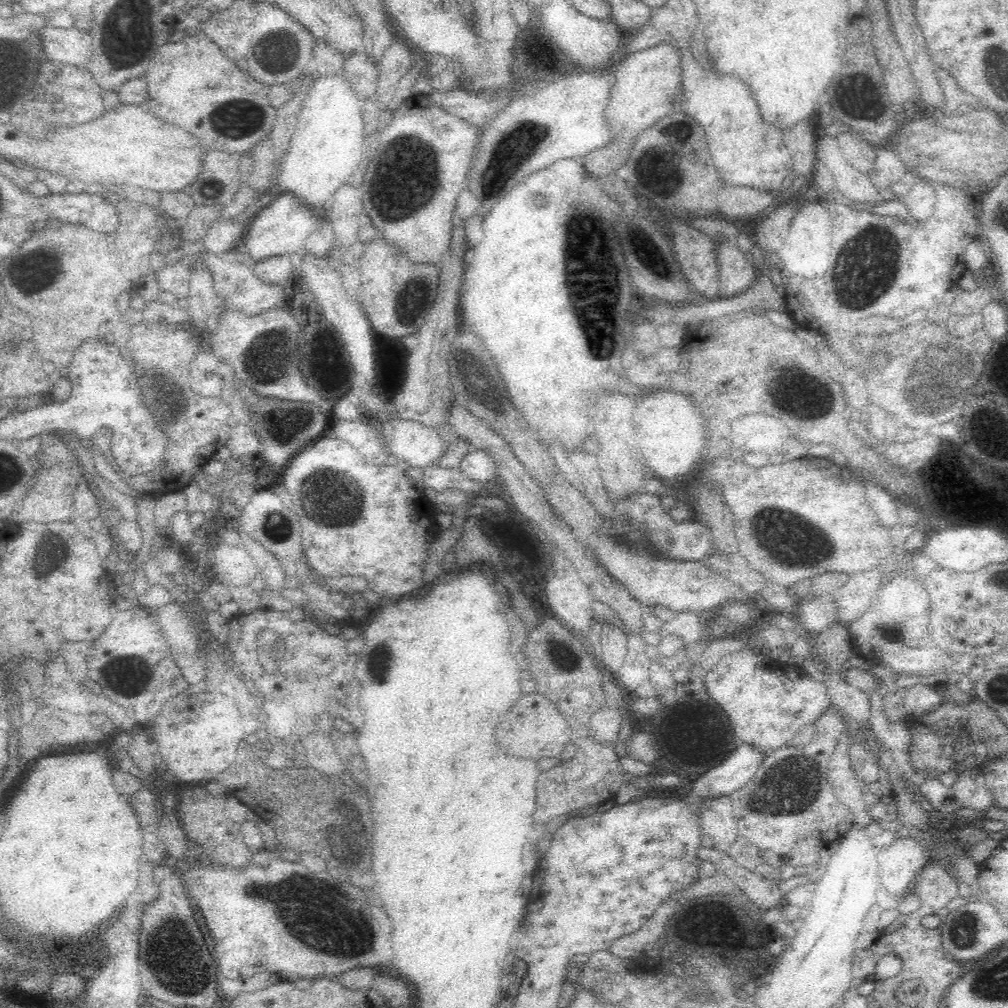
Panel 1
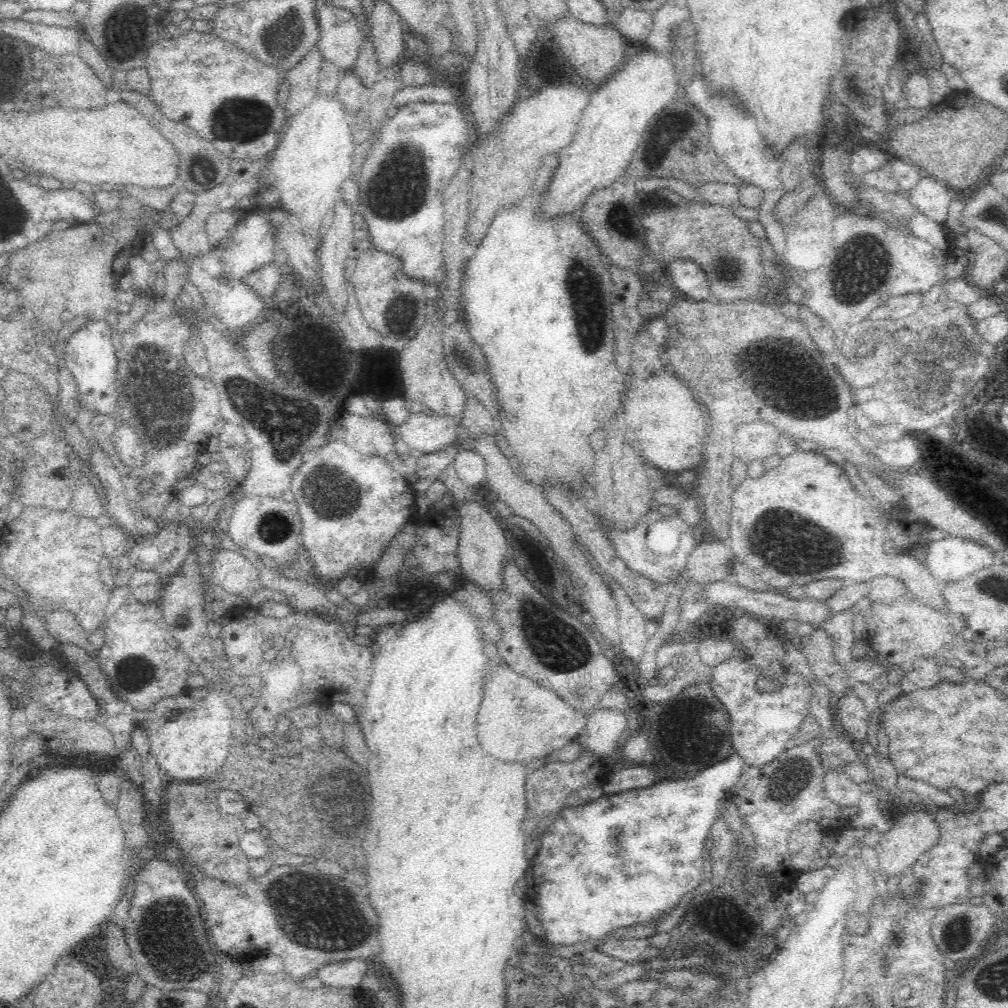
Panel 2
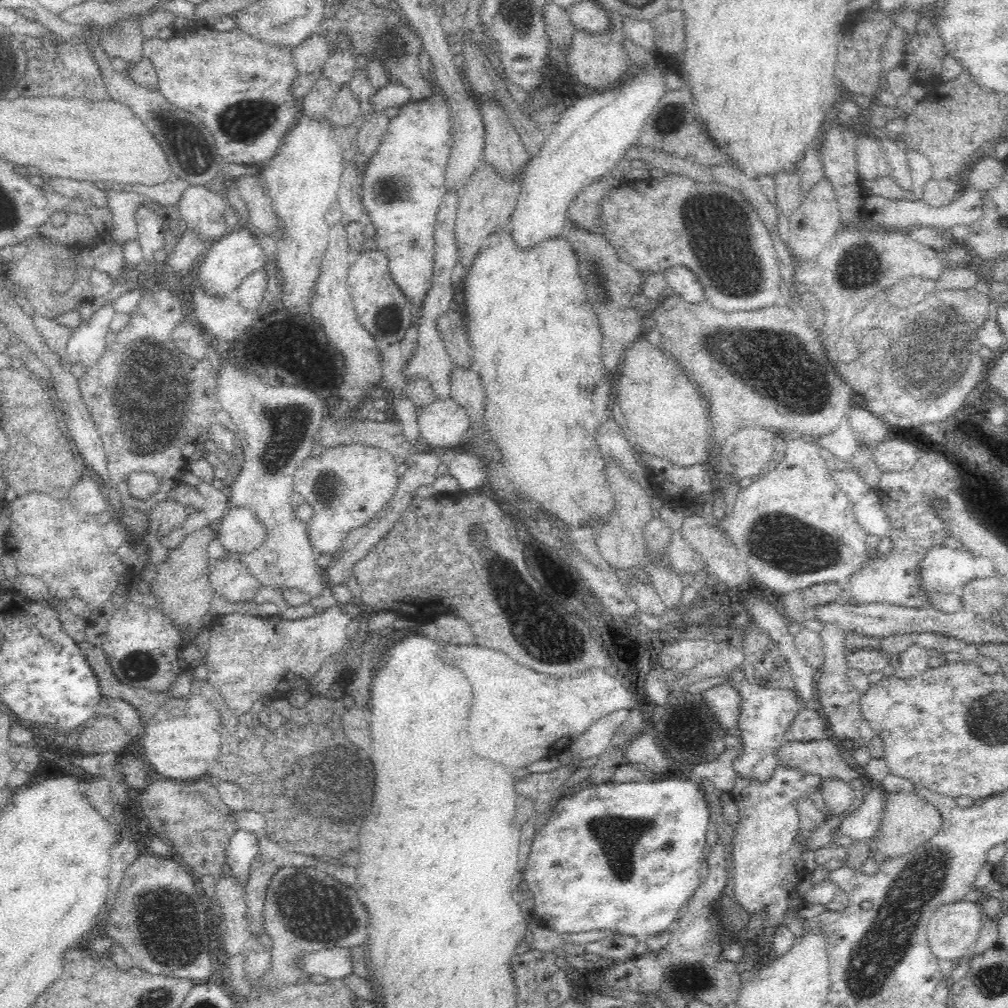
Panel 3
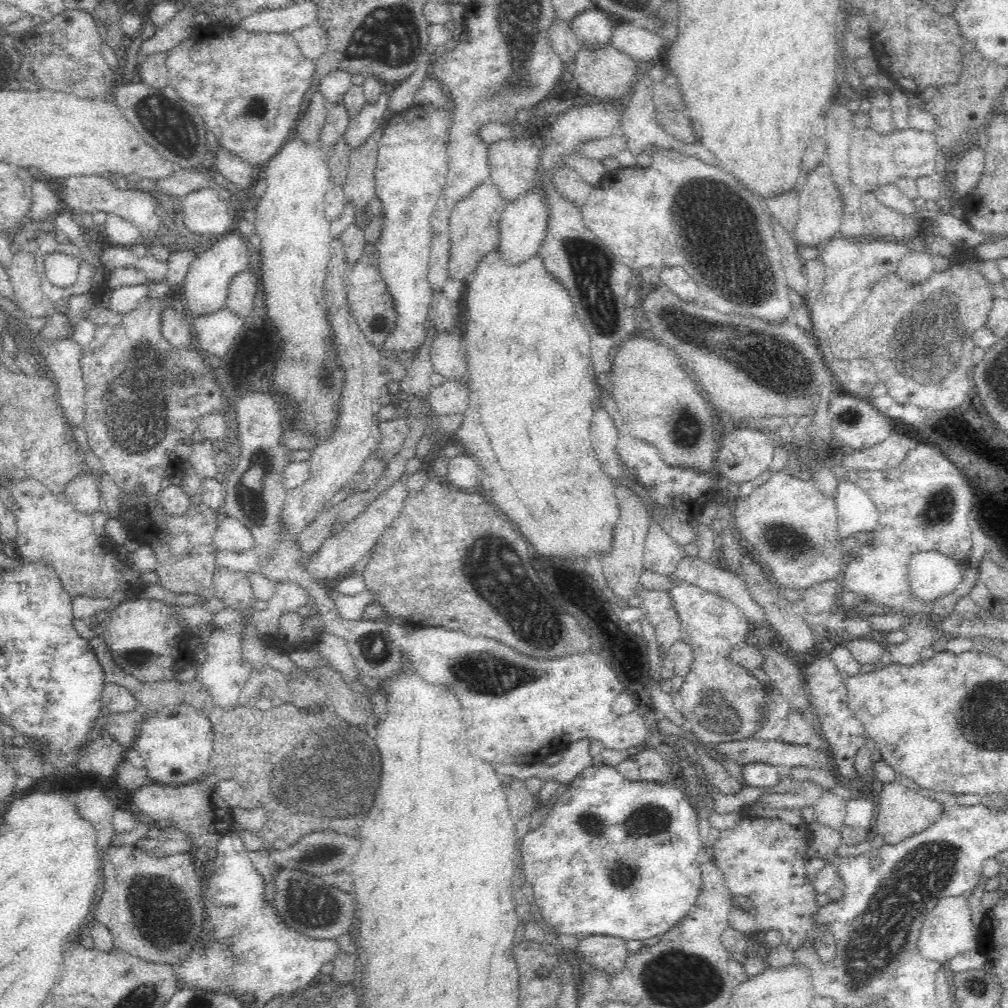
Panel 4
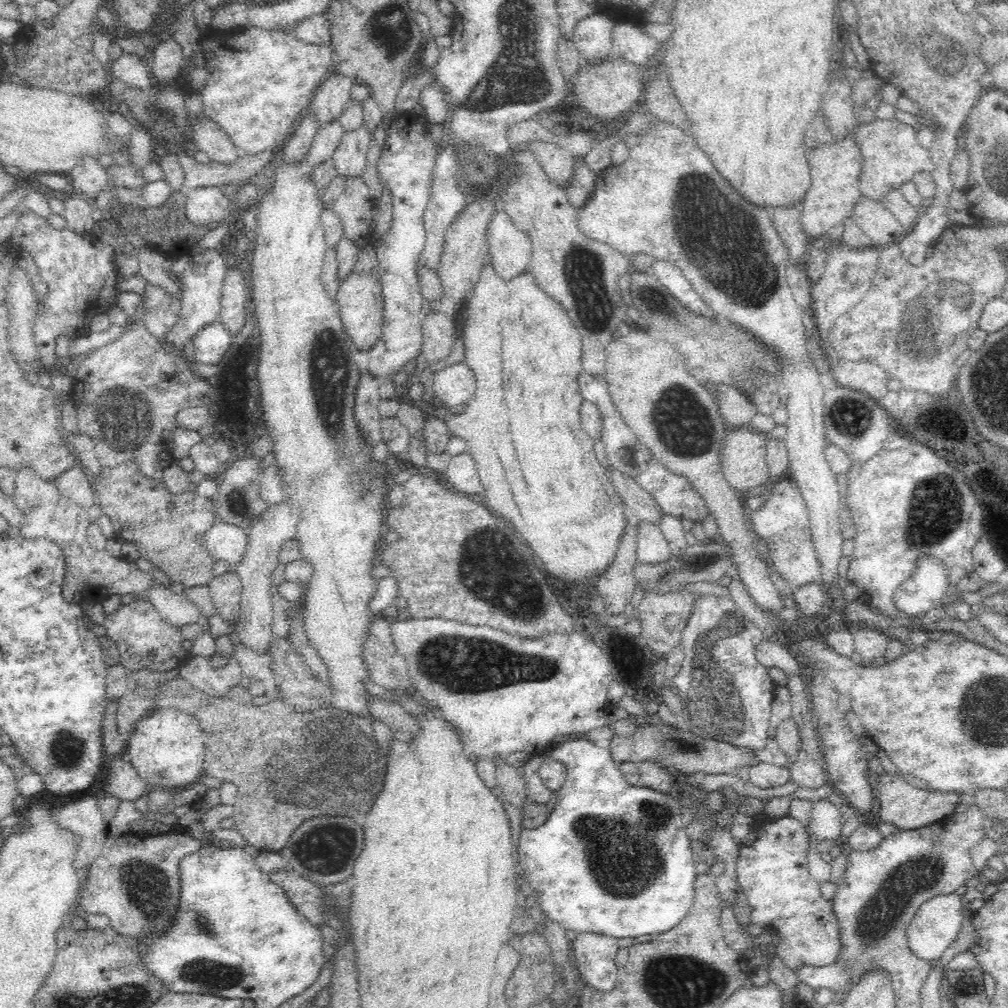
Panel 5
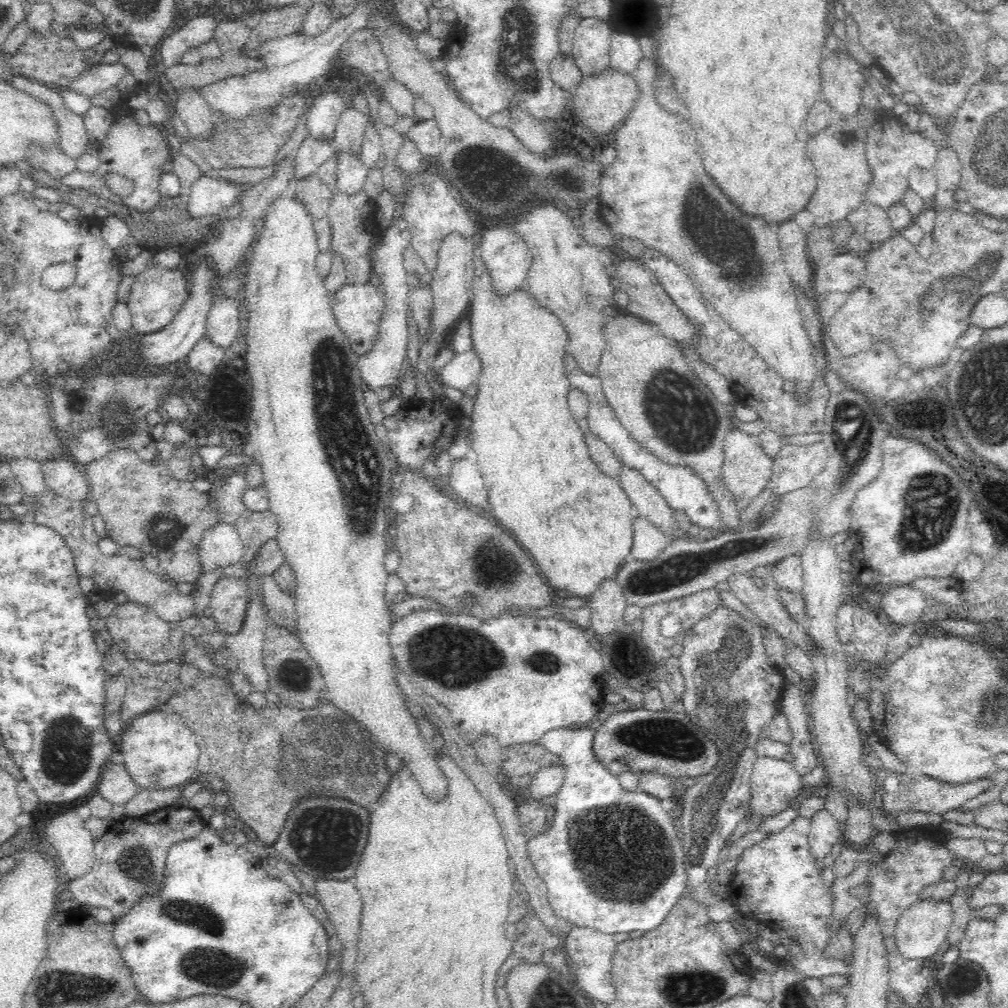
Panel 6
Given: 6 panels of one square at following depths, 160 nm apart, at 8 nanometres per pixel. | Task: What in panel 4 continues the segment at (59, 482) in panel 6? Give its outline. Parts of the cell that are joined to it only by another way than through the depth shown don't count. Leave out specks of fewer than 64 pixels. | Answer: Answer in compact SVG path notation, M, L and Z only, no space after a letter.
M83 471L65 486L64 494L70 505L80 513L92 516L103 507L99 480L90 471Z

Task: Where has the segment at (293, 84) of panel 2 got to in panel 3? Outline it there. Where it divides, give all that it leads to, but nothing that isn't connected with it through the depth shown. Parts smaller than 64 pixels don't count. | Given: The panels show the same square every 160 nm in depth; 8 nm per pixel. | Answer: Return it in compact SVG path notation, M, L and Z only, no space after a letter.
M315 33L292 50L298 73L310 74L323 69L329 56L330 45L322 34Z

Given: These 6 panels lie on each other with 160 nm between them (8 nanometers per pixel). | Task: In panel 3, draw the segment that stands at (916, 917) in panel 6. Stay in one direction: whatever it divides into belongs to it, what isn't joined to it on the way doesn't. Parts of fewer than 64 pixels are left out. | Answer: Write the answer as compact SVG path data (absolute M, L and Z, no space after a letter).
M960 901L939 906L928 920L926 935L932 954L939 960L956 960L971 957L976 948L980 928L986 920L980 901Z

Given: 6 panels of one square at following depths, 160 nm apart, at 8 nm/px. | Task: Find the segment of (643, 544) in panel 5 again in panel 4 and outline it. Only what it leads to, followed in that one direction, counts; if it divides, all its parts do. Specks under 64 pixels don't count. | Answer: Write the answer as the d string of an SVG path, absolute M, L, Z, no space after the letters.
M652 521L645 541L643 568L660 575L674 575L684 556L682 547Z

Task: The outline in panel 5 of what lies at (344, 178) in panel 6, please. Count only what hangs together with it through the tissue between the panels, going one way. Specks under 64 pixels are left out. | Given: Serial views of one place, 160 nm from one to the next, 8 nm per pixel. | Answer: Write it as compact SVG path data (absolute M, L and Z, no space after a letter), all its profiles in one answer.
M363 123L360 128L345 131L342 140L331 156L335 169L344 178L358 178L366 170L368 144L370 144L370 131Z

